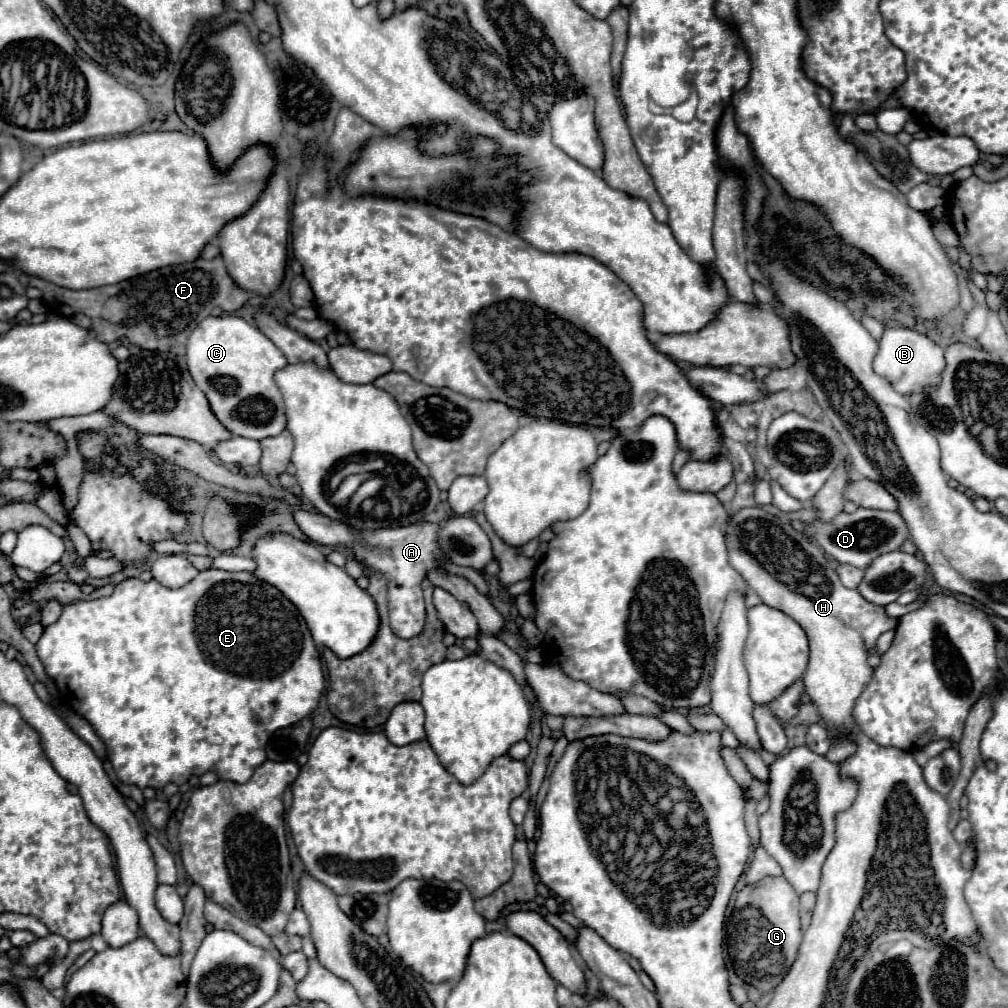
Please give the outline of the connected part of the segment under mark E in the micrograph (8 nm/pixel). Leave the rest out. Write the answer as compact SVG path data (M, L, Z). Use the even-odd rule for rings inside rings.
M219 569L199 571L199 575L193 581L189 581L179 589L163 587L155 579L141 581L141 579L129 577L119 585L115 585L115 591L109 597L65 605L61 617L53 625L45 627L41 639L35 643L35 649L47 675L53 679L57 687L59 701L71 707L75 713L83 715L91 723L95 733L103 739L107 747L107 757L115 769L117 779L125 785L137 785L139 789L145 789L145 787L163 789L167 783L183 785L191 775L203 775L207 771L215 771L219 779L225 779L225 781L247 783L253 771L267 759L265 743L269 735L277 729L289 727L309 717L317 709L317 703L325 685L319 653L297 607L289 599L285 599L283 593L277 591L273 585L257 579L247 571L237 571L237 573L219 571Z

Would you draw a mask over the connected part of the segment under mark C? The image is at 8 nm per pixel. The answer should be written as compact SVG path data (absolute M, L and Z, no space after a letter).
M221 315L221 317L205 317L187 339L187 367L197 383L197 387L205 393L213 415L219 423L231 433L247 439L265 439L279 435L285 429L285 405L281 399L279 387L273 383L273 373L285 367L287 359L281 351L267 339L255 325L247 323L237 315Z

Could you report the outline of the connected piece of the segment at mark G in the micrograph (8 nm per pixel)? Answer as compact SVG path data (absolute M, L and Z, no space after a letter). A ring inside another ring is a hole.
M763 877L755 885L745 885L727 919L727 947L731 947L735 973L761 993L767 993L785 977L785 971L789 971L797 957L799 945L799 895L791 883L785 877Z

